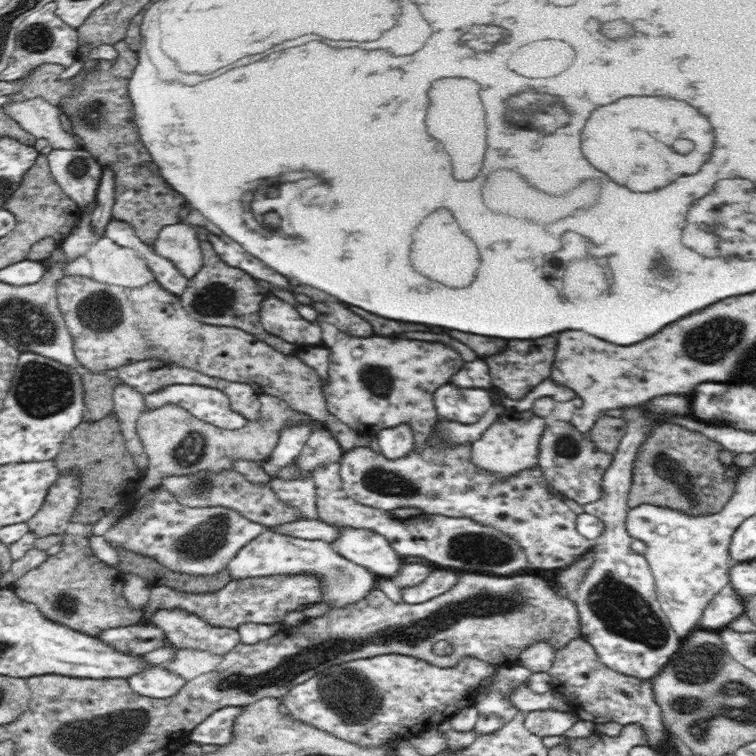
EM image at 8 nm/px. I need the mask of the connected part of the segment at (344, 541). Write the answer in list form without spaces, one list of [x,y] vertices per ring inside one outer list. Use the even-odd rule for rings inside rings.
[[[336,528],[338,538],[330,544],[340,556],[360,564],[362,568],[368,568],[380,578],[396,578],[404,560],[396,554],[384,536],[378,532],[366,532],[362,528]]]

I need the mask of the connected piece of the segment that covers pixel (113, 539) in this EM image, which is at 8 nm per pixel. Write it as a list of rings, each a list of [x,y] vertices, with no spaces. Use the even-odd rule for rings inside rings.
[[[158,486],[158,488],[152,488],[150,492],[146,492],[134,504],[132,512],[122,516],[104,534],[104,538],[114,550],[124,548],[126,552],[132,552],[138,556],[148,556],[172,572],[190,574],[190,576],[216,576],[218,572],[226,570],[226,566],[236,558],[236,554],[246,544],[256,540],[264,530],[266,530],[264,524],[256,524],[236,510],[226,510],[226,508],[216,508],[216,506],[214,508],[184,508],[184,506],[180,506],[180,502],[176,502],[174,494],[170,494],[168,490],[162,490]]]

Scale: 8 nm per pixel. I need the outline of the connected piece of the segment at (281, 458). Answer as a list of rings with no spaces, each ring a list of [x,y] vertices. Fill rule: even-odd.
[[[298,424],[298,426],[290,426],[290,428],[280,430],[278,446],[264,464],[264,470],[272,478],[276,478],[276,472],[280,472],[286,464],[290,464],[300,454],[302,446],[308,442],[308,438],[314,432],[312,428],[316,428],[316,424]]]

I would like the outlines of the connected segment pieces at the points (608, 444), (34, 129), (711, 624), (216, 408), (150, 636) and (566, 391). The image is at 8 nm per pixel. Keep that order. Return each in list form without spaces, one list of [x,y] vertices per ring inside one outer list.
[[[600,416],[598,420],[592,422],[590,438],[598,446],[598,450],[616,454],[616,450],[620,448],[620,442],[622,442],[626,432],[628,432],[626,420],[614,418],[614,416]]]
[[[32,98],[24,102],[10,102],[4,108],[4,116],[8,120],[18,122],[28,136],[46,138],[52,150],[82,150],[80,138],[72,132],[68,134],[60,122],[60,112],[54,104]]]
[[[736,590],[732,594],[718,594],[712,598],[712,602],[708,604],[708,608],[702,614],[702,620],[698,624],[698,628],[702,630],[724,630],[732,620],[740,618],[746,614],[746,600],[736,594]]]
[[[172,384],[144,396],[146,410],[154,410],[164,404],[176,404],[180,408],[186,408],[204,424],[222,430],[240,430],[248,422],[244,414],[232,410],[230,398],[220,388],[208,388],[198,384]]]
[[[120,626],[120,628],[108,628],[106,632],[100,632],[100,636],[94,636],[96,640],[102,640],[104,644],[110,644],[114,650],[120,650],[122,654],[146,654],[162,648],[164,644],[164,630],[158,626]]]
[[[548,378],[548,380],[544,380],[540,386],[536,386],[532,392],[528,392],[528,396],[524,396],[522,400],[510,400],[510,398],[504,396],[502,392],[500,392],[500,396],[504,398],[504,408],[506,408],[506,410],[526,412],[526,410],[532,410],[534,400],[538,400],[538,398],[550,396],[550,398],[554,398],[554,400],[564,402],[564,400],[572,400],[576,394],[574,394],[570,388],[566,388],[566,386],[562,386],[562,384],[556,384],[554,380]]]

